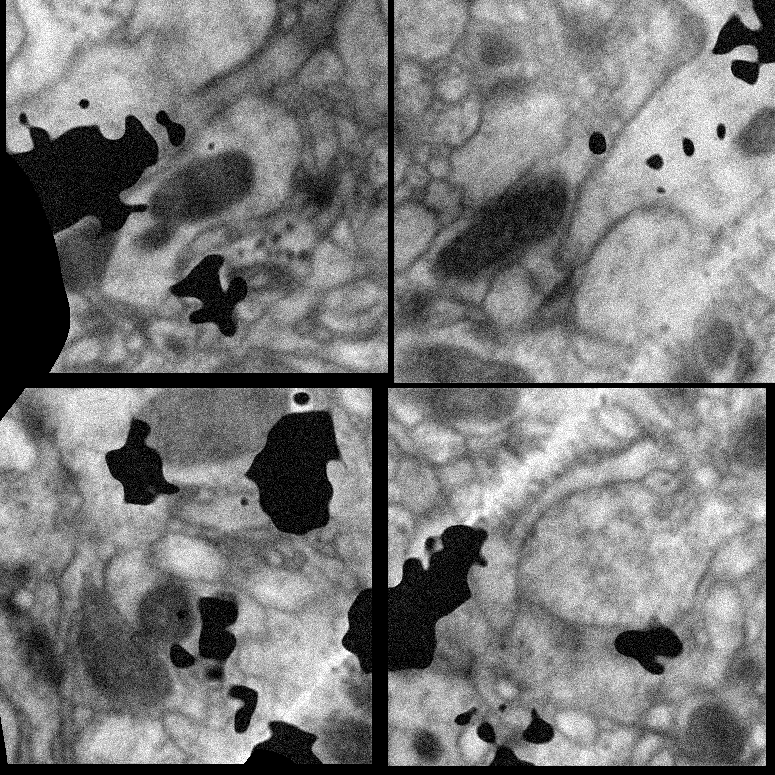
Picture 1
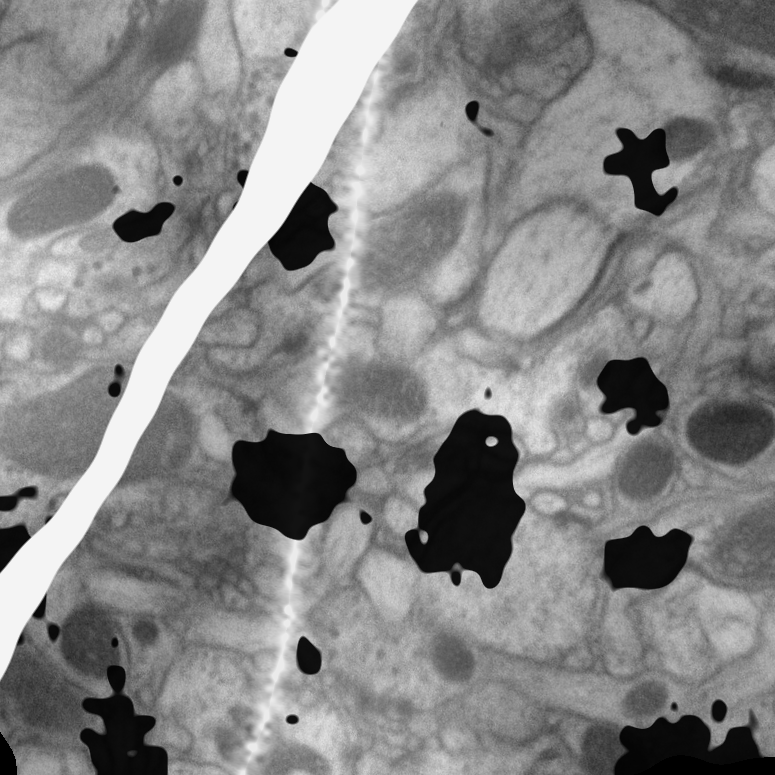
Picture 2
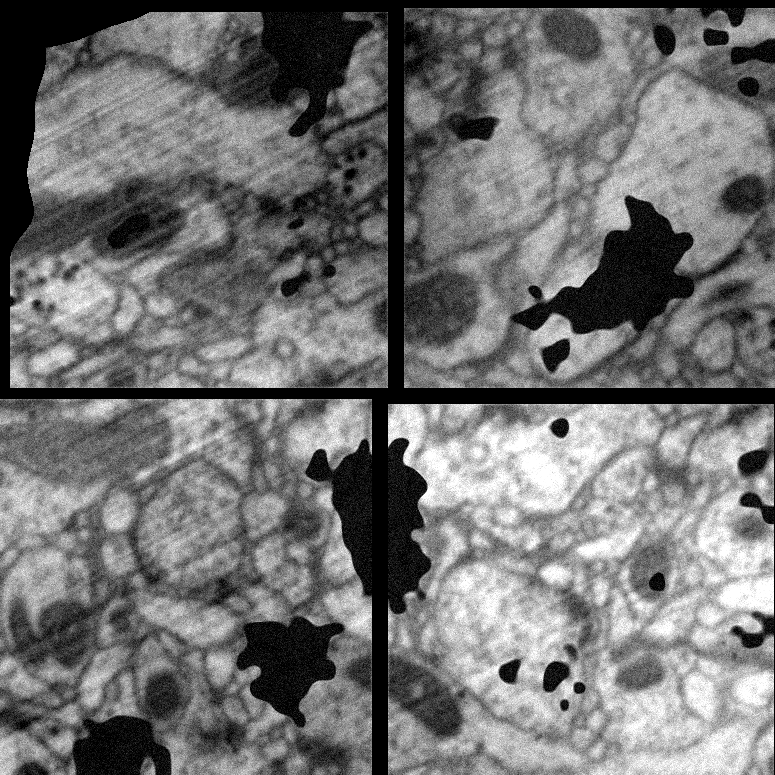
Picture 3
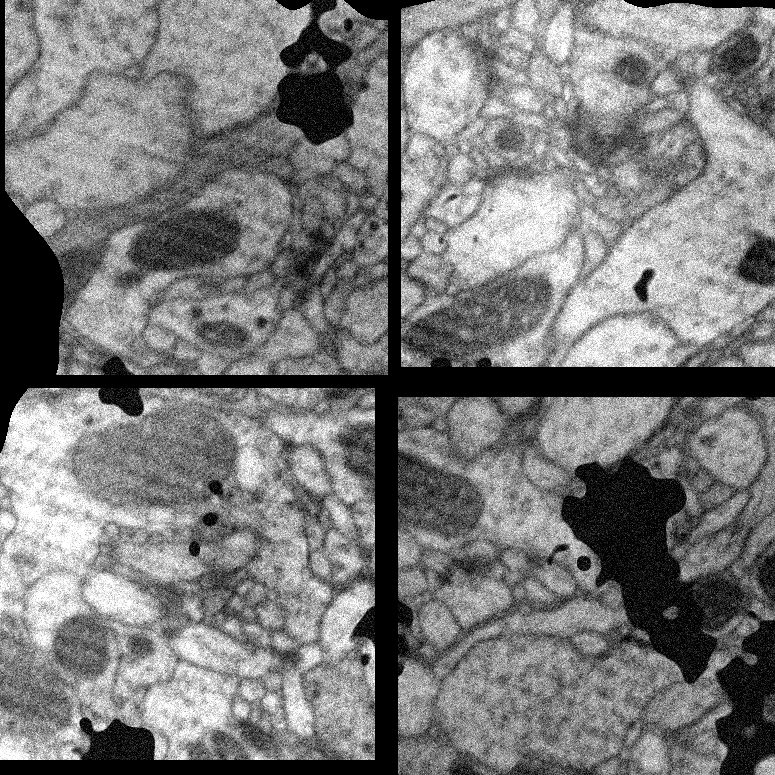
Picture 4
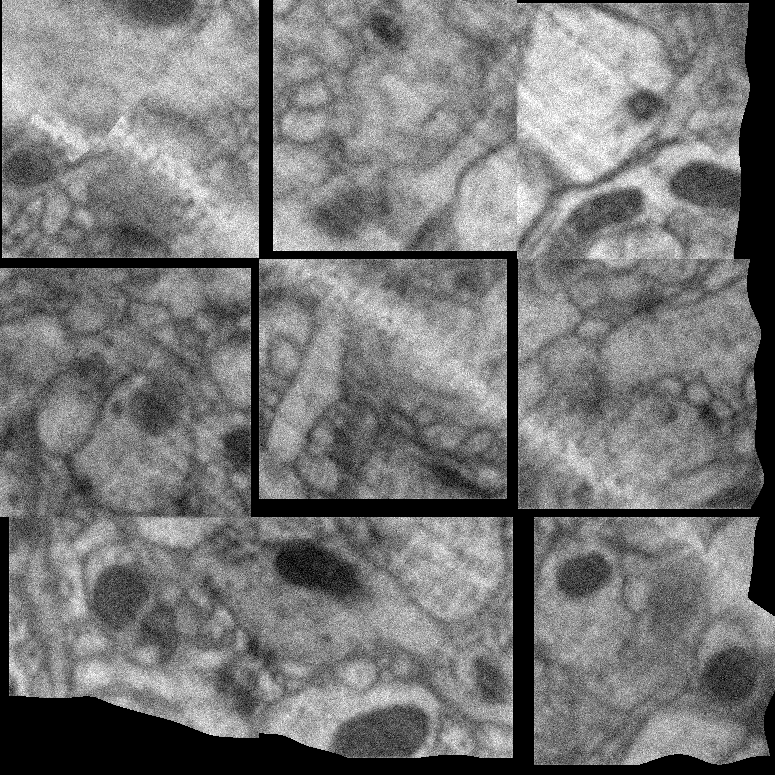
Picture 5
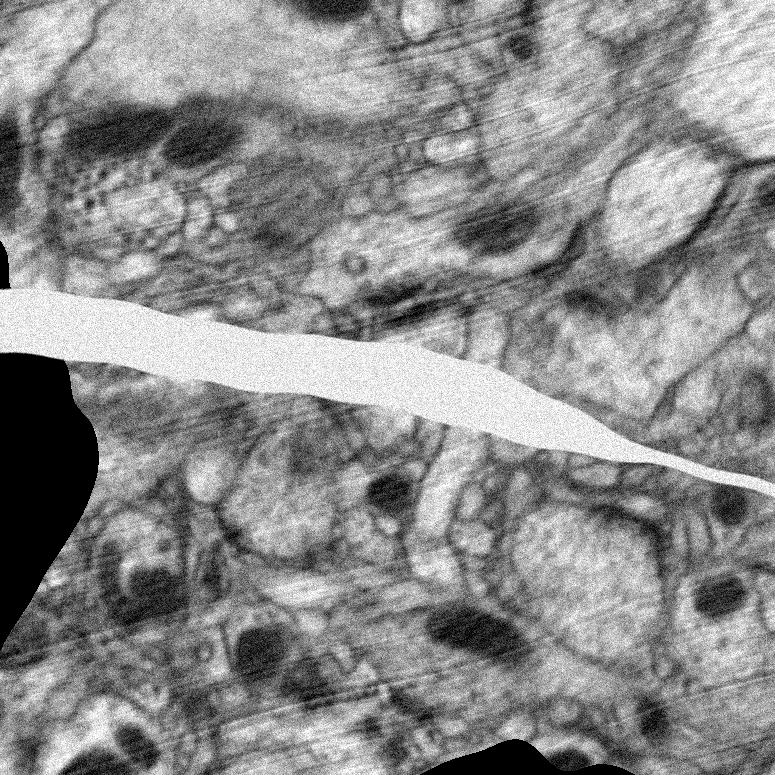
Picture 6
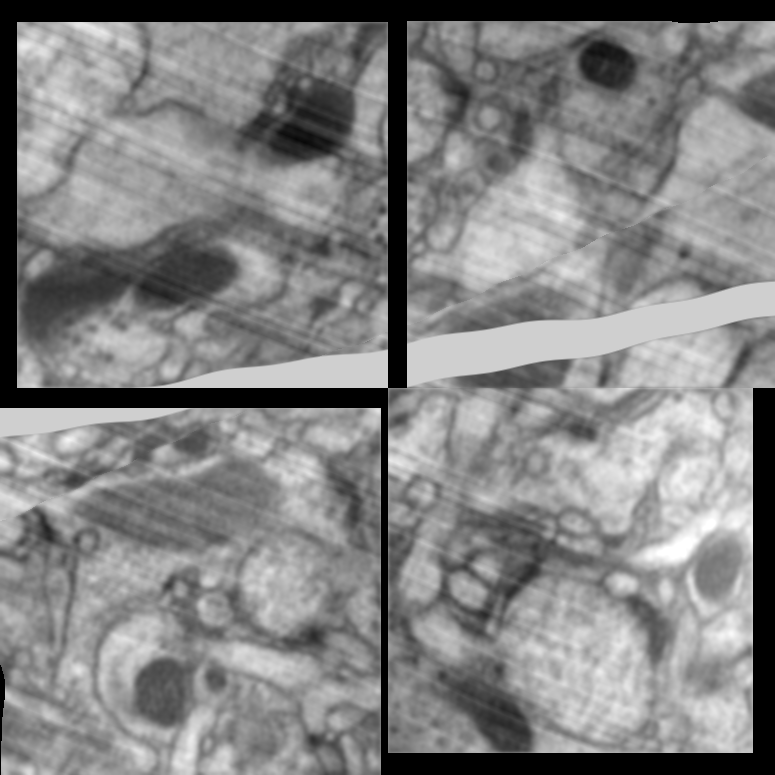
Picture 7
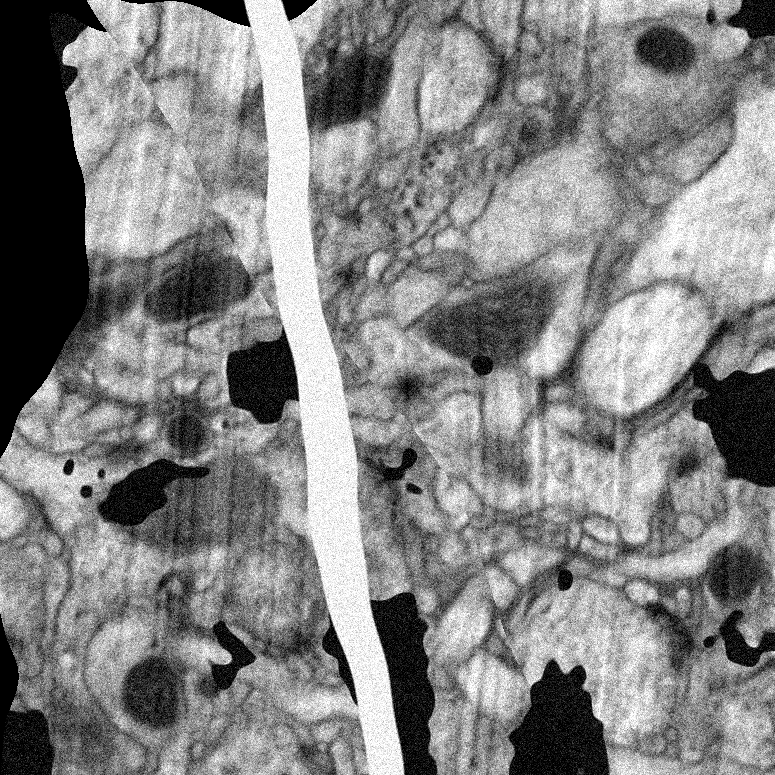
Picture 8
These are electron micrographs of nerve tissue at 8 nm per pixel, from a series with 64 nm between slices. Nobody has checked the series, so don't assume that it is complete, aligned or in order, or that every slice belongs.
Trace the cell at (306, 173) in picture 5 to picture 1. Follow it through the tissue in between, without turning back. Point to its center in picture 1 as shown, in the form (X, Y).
(400, 235)

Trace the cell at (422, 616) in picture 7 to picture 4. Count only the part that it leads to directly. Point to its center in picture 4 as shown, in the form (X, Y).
(411, 689)

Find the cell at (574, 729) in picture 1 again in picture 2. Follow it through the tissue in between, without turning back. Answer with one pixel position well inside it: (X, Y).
(457, 737)

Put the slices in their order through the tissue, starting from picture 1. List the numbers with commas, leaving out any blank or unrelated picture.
1, 4, 2, 8, 7, 3, 6, 5

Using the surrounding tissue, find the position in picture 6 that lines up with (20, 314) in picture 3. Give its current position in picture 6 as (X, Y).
(91, 224)

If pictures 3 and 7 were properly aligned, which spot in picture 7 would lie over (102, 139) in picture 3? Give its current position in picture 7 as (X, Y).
(149, 187)

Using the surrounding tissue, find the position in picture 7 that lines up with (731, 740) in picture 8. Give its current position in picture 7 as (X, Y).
(710, 731)

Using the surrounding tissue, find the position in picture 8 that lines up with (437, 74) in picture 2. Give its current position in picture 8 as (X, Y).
(565, 146)

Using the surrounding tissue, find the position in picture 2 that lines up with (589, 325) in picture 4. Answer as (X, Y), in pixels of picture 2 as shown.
(509, 228)

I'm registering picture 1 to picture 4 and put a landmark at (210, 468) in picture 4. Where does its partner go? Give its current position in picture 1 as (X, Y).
(263, 413)

